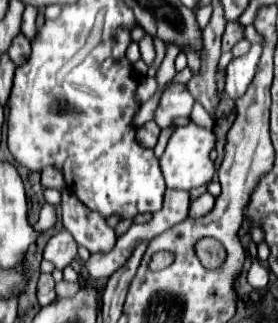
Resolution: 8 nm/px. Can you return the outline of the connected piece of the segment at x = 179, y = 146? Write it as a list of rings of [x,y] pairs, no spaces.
[[[192,119],[188,121],[188,125],[176,127],[170,135],[170,141],[168,141],[164,155],[160,157],[160,169],[162,169],[162,175],[164,175],[166,187],[190,191],[190,189],[208,185],[212,181],[214,173],[216,173],[216,167],[210,159],[210,153],[212,153],[214,147],[216,147],[216,135],[214,135],[212,129],[200,127]]]

